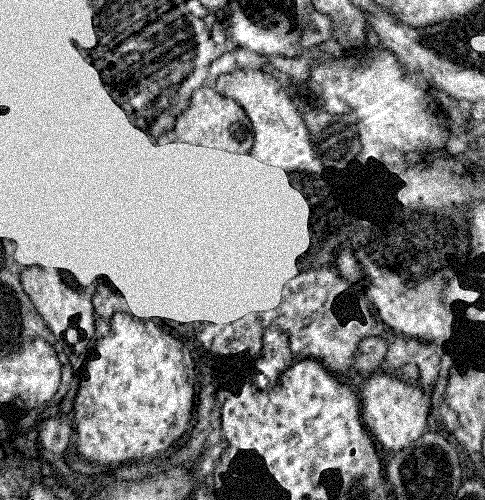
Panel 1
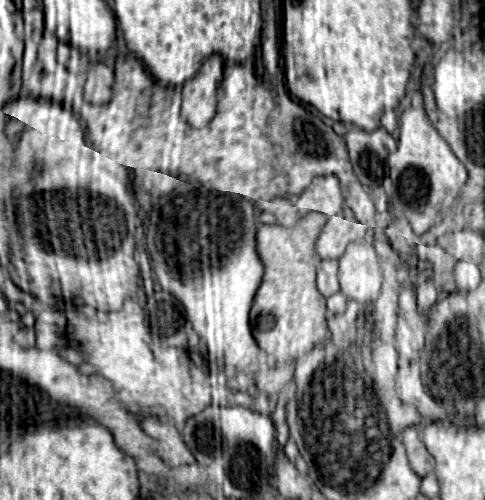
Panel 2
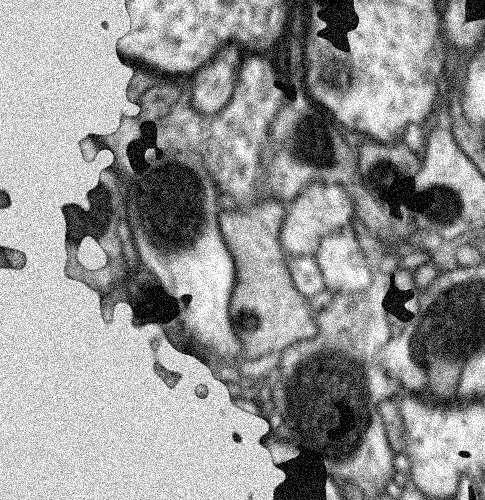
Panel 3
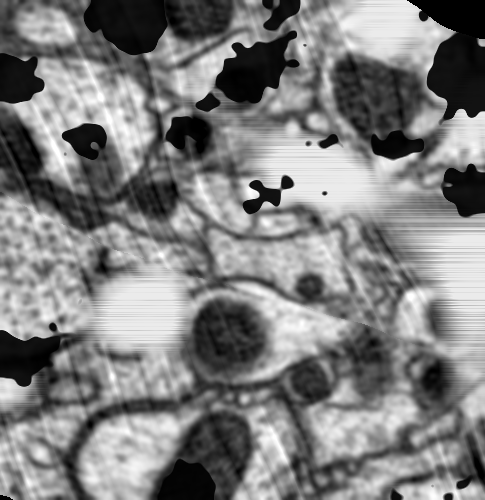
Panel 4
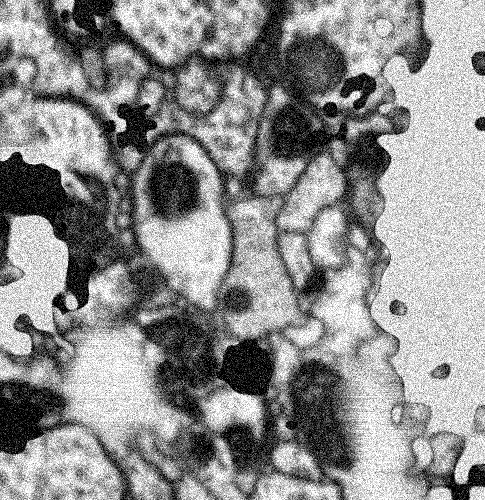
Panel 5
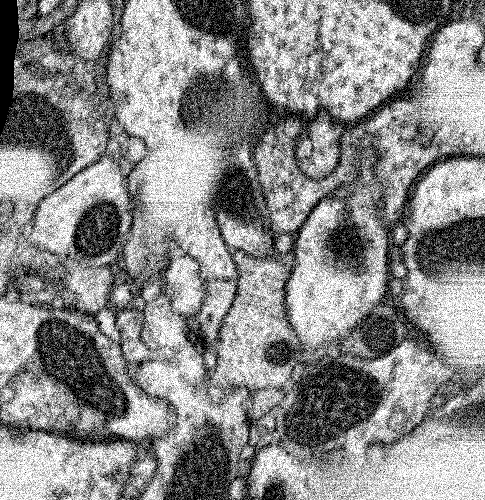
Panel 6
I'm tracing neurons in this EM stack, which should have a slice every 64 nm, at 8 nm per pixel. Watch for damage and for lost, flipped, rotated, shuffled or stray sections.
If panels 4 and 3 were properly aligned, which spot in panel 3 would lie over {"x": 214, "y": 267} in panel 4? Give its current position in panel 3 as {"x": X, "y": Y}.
{"x": 230, "y": 213}

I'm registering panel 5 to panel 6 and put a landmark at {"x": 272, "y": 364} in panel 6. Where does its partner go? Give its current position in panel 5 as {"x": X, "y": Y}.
{"x": 243, "y": 311}

